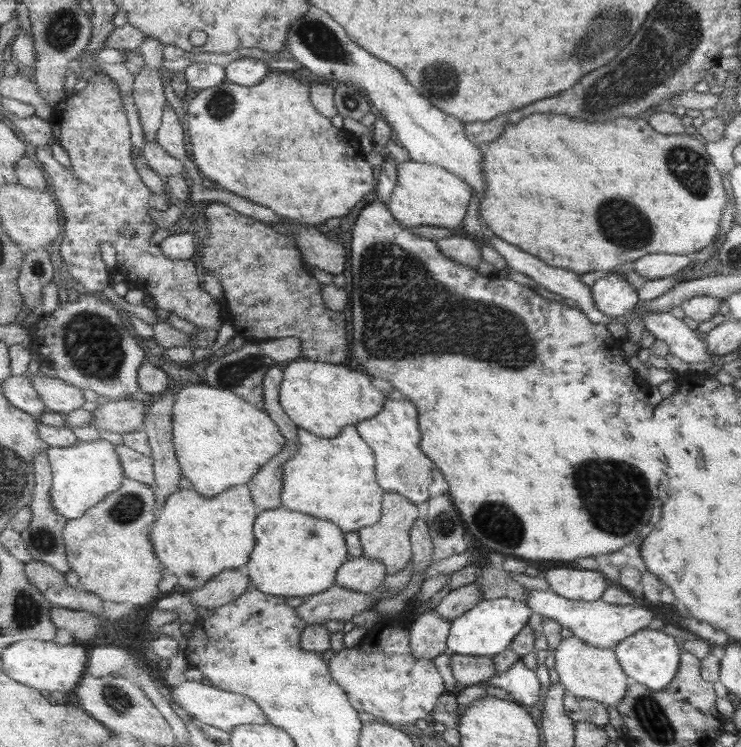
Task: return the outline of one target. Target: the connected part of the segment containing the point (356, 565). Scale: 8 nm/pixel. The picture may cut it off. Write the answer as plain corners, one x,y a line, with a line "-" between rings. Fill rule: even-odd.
350,557
337,574
336,584
349,590
375,594
384,584
388,572
380,560
366,557

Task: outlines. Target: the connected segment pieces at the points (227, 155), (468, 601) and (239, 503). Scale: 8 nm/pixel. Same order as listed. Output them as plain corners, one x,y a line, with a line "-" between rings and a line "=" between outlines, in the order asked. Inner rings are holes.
271,71
253,88
225,81
193,93
185,110
192,158
203,176
285,218
313,225
347,216
378,184
374,166
367,162
366,152
361,148
359,135
335,128
331,118
317,112
311,104
309,86
301,84
295,73
=
471,582
464,584
457,590
451,590
433,610
453,621
464,612
477,606
477,603
481,600
483,600
482,588
475,582
=
237,485
229,488
217,497
201,496
199,492
181,489
175,492
165,504
163,514
157,517
151,528
151,539
157,552
157,558
163,562
170,572
175,572
179,583
191,592
205,586
221,572
245,569
251,558
251,552
256,547
254,526
261,509
253,502
252,493
247,485

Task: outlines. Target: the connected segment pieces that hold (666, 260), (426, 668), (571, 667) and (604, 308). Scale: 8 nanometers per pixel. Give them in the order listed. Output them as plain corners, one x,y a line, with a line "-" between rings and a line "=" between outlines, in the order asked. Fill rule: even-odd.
646,254
631,261
631,270
649,280
665,278
679,272
690,262
687,255
681,254
=
397,614
385,617
368,630
365,638
351,648
331,656
332,675
348,693
359,713
369,712
383,723
413,724
418,720
431,721
436,704
445,692
445,680
433,660
417,658
412,653
411,630
414,619
=
576,636
562,638
554,648
554,669
564,690
577,698
585,698
615,708
623,698
629,678
622,671
609,648
589,646
=
610,271
590,286
595,308
605,316
621,316
639,301
635,289
616,271

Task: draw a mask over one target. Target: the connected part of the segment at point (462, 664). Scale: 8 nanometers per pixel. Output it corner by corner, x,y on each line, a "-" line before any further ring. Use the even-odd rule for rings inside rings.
453,653
450,668
456,679
456,687
461,689
479,682
487,682
496,675
494,657
469,656

